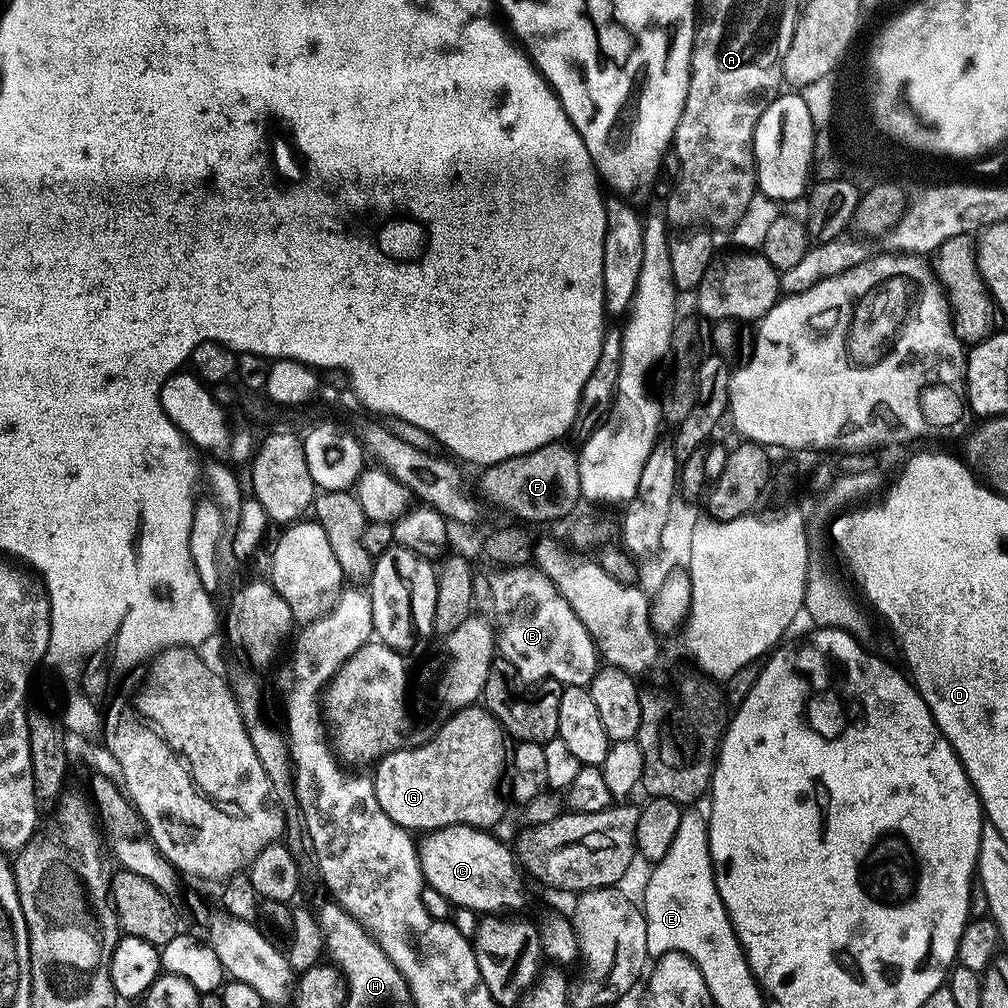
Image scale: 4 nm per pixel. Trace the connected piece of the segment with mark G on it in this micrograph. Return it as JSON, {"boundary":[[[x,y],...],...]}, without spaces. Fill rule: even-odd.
{"boundary":[[[473,706],[462,709],[461,712],[455,713],[449,718],[447,722],[436,732],[432,739],[428,740],[425,744],[419,745],[416,748],[403,748],[397,752],[386,754],[375,765],[376,772],[372,776],[372,785],[374,786],[374,794],[378,798],[378,806],[382,806],[382,810],[386,814],[390,814],[390,818],[398,826],[408,829],[413,834],[432,834],[441,828],[449,828],[455,824],[465,824],[471,828],[479,828],[481,830],[495,829],[495,824],[499,822],[504,816],[504,800],[500,797],[500,779],[505,779],[506,776],[506,761],[509,759],[510,752],[506,747],[504,749],[504,736],[506,740],[506,728],[499,724],[486,709],[480,708],[481,706]]]}

